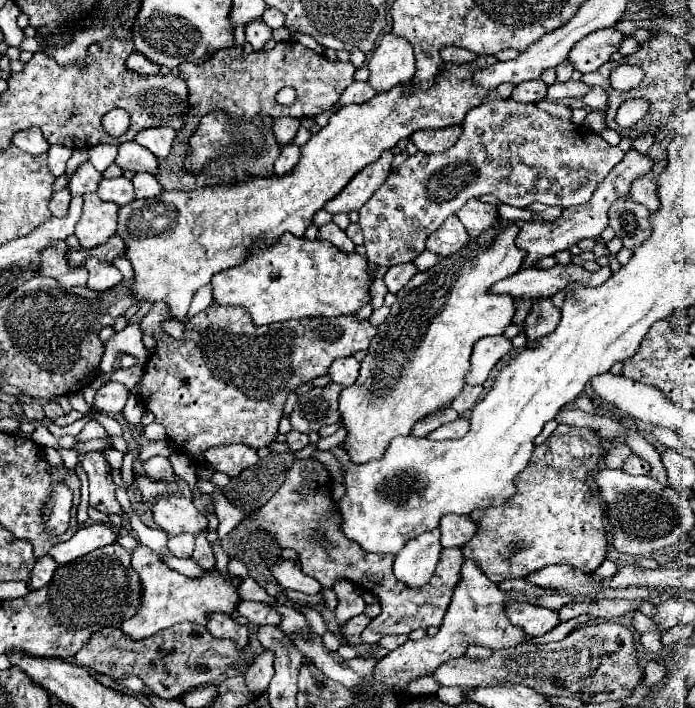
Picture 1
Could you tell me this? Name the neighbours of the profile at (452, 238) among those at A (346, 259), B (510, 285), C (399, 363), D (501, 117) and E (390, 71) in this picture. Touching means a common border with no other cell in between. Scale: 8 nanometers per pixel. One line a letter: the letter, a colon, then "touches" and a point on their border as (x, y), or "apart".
A: apart
B: apart
C: touches (456, 251)
D: touches (437, 228)
E: apart

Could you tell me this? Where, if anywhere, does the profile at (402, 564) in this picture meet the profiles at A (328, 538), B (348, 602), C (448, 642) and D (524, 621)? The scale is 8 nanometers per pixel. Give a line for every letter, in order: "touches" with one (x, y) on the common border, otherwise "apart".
A: touches (413, 586)
B: apart
C: apart
D: apart

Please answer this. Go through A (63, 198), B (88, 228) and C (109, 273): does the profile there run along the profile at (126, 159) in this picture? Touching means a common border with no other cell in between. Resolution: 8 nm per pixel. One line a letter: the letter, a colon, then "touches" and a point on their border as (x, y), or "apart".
A: apart
B: apart
C: apart

